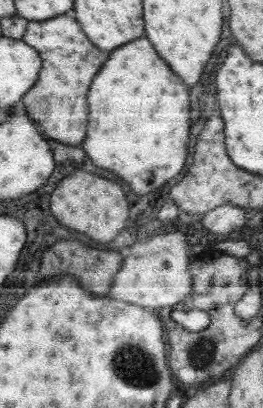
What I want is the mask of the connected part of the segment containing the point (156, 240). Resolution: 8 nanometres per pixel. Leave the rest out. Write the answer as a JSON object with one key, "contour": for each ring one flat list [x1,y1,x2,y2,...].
{"contour":[[184,233,160,234,154,237,140,237,138,243,128,247,125,265,114,280,110,295,120,301,128,301,132,305,142,305,144,309,159,310,160,308,180,304,192,291,193,274,189,272,190,243]]}

